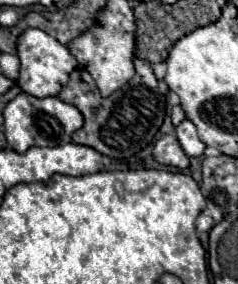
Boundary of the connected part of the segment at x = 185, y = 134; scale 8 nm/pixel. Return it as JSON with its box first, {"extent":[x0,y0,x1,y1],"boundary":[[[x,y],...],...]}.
{"extent":[175,119,205,157],"boundary":[[[185,119],[185,121],[175,129],[175,133],[177,133],[177,139],[179,139],[183,151],[187,153],[187,157],[201,157],[201,155],[203,155],[205,145],[203,145],[203,141],[199,139],[197,129],[195,129],[195,125],[193,125],[189,119]]]}

